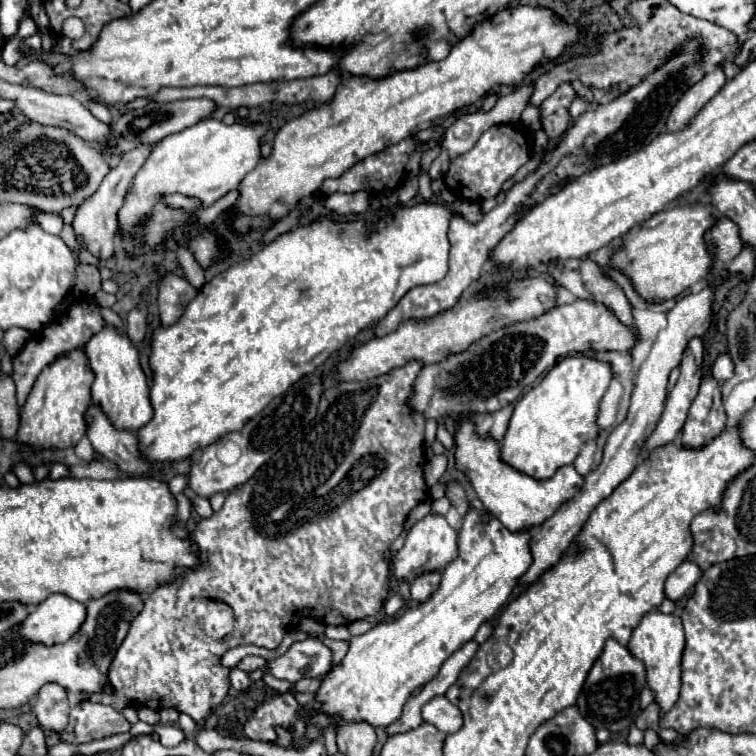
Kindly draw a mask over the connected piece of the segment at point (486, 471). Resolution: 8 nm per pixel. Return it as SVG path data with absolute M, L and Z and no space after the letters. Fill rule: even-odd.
M463 420L457 426L455 442L457 466L467 472L479 500L485 504L491 516L495 516L511 532L539 528L547 518L551 518L557 512L557 508L563 502L569 502L583 484L583 476L577 474L573 466L559 468L555 476L549 480L535 480L527 474L517 472L499 458L499 444L487 436L477 436L473 424L467 420Z

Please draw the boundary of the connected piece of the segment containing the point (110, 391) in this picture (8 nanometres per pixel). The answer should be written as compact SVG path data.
M105 326L85 344L85 354L95 372L95 382L91 386L93 404L103 410L113 428L127 432L141 430L153 418L153 408L149 402L149 386L139 364L137 348L133 348L127 336L121 336L115 328Z

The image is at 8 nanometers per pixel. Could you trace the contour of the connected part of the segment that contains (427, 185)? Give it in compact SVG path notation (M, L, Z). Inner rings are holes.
M421 170L417 178L419 178L419 196L421 196L423 200L431 200L431 196L433 196L433 190L431 190L431 178L427 176L425 170Z

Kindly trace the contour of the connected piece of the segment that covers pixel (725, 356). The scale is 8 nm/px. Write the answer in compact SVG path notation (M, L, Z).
M723 352L717 356L715 364L713 364L713 376L719 380L719 382L725 382L733 376L733 370L735 370L735 364L729 356L729 352Z

